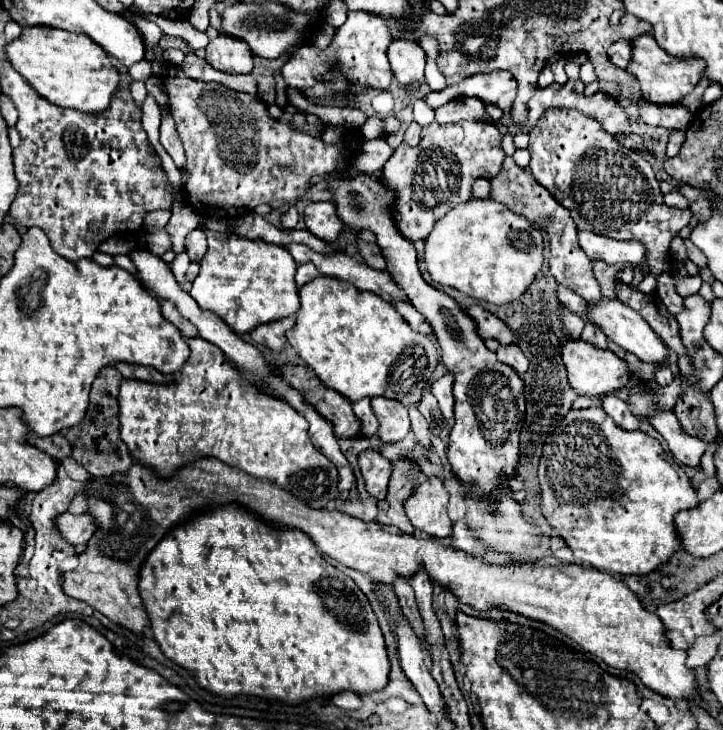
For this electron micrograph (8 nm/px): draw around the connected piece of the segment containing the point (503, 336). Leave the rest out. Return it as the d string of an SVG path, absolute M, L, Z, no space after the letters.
M473 305L467 309L467 313L473 317L473 321L477 323L477 333L481 339L497 339L501 345L513 343L515 335L511 333L511 329L493 313L485 311L481 305Z

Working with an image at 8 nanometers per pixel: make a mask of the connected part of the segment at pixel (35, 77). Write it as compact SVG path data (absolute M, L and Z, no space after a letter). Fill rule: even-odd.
M49 25L29 27L29 29L23 29L21 37L11 41L5 51L7 51L7 57L13 63L13 67L31 83L31 87L41 97L49 99L57 107L75 109L75 111L83 111L83 113L101 113L101 111L105 111L109 107L113 93L119 89L121 75L113 67L111 57L107 55L107 51L103 51L101 45L97 45L85 33L73 33L73 31L49 27Z

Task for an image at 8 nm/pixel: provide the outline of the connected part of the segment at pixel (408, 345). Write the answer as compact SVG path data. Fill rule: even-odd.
M319 275L307 285L303 285L299 289L299 295L301 295L301 309L297 311L293 329L287 331L287 341L327 387L339 391L349 401L383 395L403 401L405 407L419 403L421 393L431 383L435 365L439 361L437 347L433 345L431 339L411 331L407 321L397 313L397 309L391 303L387 305L377 295L359 291L349 281Z

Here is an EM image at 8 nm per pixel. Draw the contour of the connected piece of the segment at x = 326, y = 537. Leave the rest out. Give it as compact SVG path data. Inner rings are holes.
M203 457L193 463L187 463L179 469L179 475L171 477L159 477L151 467L135 461L133 467L129 467L127 473L113 473L109 477L89 477L83 487L83 495L89 503L89 515L93 517L95 525L99 527L93 537L87 541L87 547L83 553L79 553L79 565L73 571L63 573L63 591L65 595L85 601L103 615L107 615L113 623L123 625L135 633L143 633L143 627L149 623L149 617L145 613L145 607L141 603L141 597L137 593L137 571L143 563L143 559L149 555L149 551L163 539L163 535L169 531L171 525L181 523L191 511L199 511L203 507L223 505L229 501L239 501L241 505L247 505L253 513L261 515L263 519L271 521L277 527L295 527L305 531L317 545L317 549L331 559L357 569L361 573L371 575L375 581L383 581L387 585L393 585L395 575L409 577L419 563L425 563L427 573L433 581L439 581L447 585L459 601L485 611L489 607L505 607L509 611L521 613L531 619L539 619L555 629L559 629L563 635L569 635L577 645L581 645L587 653L603 659L609 667L625 669L637 673L637 677L655 693L669 697L673 701L695 701L699 697L697 689L697 675L693 669L685 665L687 651L673 649L669 639L665 637L667 629L663 621L647 611L635 593L623 583L613 579L613 575L595 571L591 567L583 565L563 565L563 567L547 567L547 565L533 565L533 563L511 563L511 565L487 565L481 559L475 559L463 551L455 551L451 547L441 545L435 539L415 539L413 535L405 535L397 527L383 527L377 523L361 521L355 517L349 517L345 513L337 511L315 511L307 507L305 503L299 503L295 497L291 497L281 487L269 483L269 481L257 481L251 475L233 469L225 463L221 463L215 457Z

